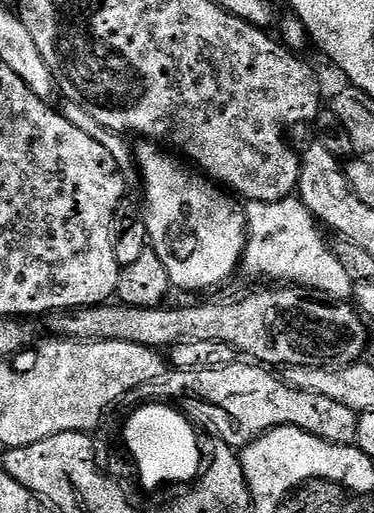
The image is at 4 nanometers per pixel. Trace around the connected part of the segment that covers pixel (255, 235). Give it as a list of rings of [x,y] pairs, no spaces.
[[[291,195],[282,201],[264,203],[252,201],[245,206],[246,214],[246,246],[242,252],[240,262],[241,272],[246,272],[250,277],[267,277],[270,283],[293,283],[295,286],[309,289],[319,295],[325,295],[332,301],[349,302],[354,295],[356,282],[345,273],[340,259],[336,259],[333,248],[322,238],[323,230],[319,222],[304,207],[297,196]]]

